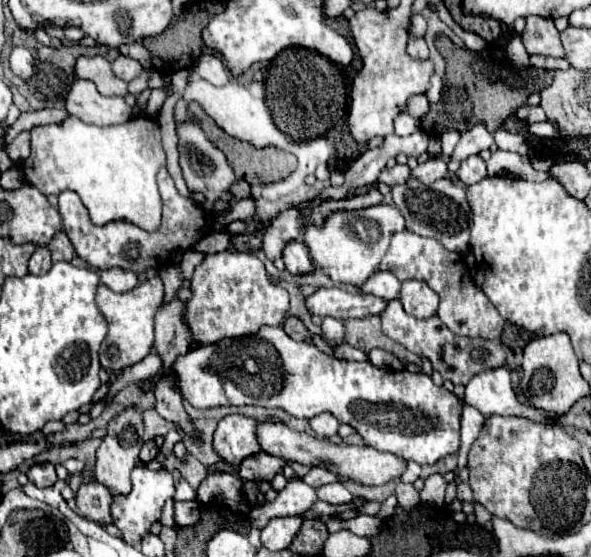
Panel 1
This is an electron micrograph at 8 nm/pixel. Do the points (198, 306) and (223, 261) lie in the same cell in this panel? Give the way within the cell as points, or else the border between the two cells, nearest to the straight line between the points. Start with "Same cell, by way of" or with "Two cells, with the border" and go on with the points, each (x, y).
Same cell, by way of (200, 293)

